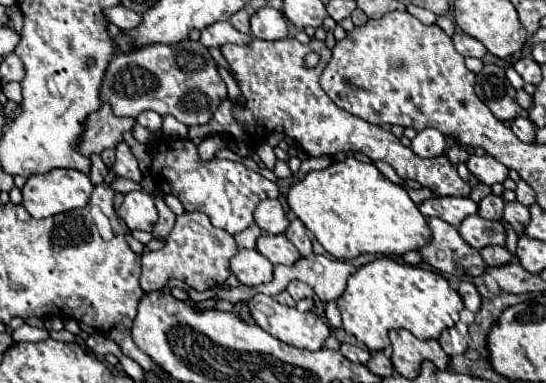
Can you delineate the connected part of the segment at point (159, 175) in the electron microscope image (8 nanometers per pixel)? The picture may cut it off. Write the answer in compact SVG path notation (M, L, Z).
M188 139L158 141L150 165L150 177L162 193L176 195L186 211L206 213L214 227L220 227L230 235L236 235L254 223L252 213L260 201L278 197L276 183L248 169L244 163L234 163L226 159L200 161L196 145Z

